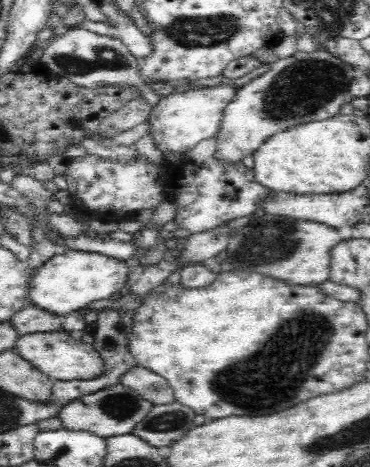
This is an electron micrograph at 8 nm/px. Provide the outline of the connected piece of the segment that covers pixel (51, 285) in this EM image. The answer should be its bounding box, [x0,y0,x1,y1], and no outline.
[28,250,131,316]

